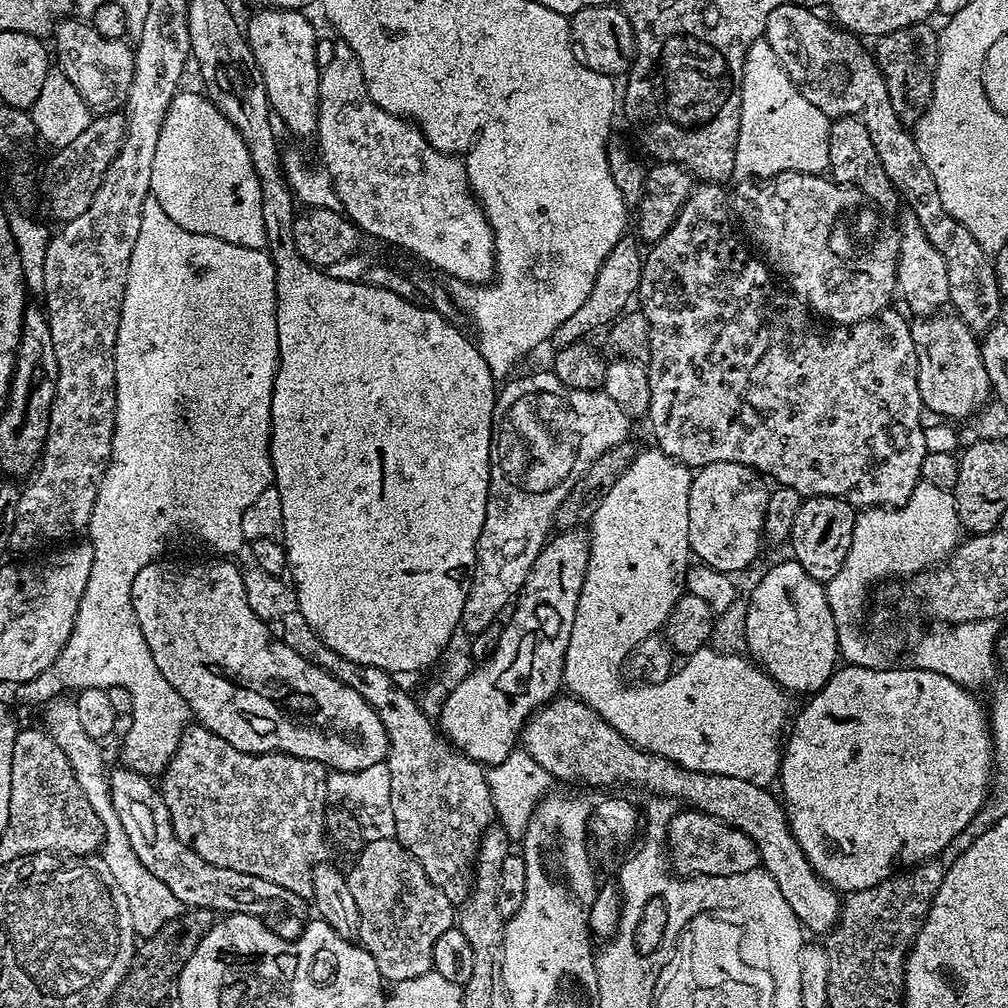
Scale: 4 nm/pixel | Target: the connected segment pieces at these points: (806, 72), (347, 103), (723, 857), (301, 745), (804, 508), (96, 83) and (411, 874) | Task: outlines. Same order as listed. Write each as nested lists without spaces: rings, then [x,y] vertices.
[[[785,2],[769,14],[763,39],[767,40],[770,50],[778,54],[782,70],[786,70],[790,82],[794,82],[806,102],[814,102],[814,106],[829,118],[854,116],[870,130],[870,142],[874,142],[874,150],[878,150],[878,158],[882,158],[882,170],[886,170],[890,182],[899,192],[903,207],[918,218],[918,226],[922,226],[926,238],[930,238],[930,246],[934,246],[934,250],[942,254],[942,262],[946,262],[951,311],[971,332],[983,334],[1001,319],[1002,297],[993,257],[982,250],[982,246],[974,242],[970,230],[942,206],[938,186],[934,186],[934,178],[916,149],[915,135],[901,124],[898,114],[894,114],[884,75],[875,59],[864,53],[862,45],[855,44],[860,42],[825,20],[819,20],[800,4]]]
[[[336,42],[332,48],[332,57],[328,61],[323,61],[320,69],[320,81],[318,82],[318,122],[314,133],[314,140],[320,143],[320,156],[324,159],[324,164],[328,167],[328,172],[332,175],[332,180],[336,183],[336,196],[340,199],[339,207],[344,216],[352,220],[364,232],[365,237],[377,236],[380,240],[389,240],[392,244],[397,244],[400,248],[405,248],[408,252],[413,252],[420,260],[425,260],[428,264],[433,264],[440,272],[445,272],[456,282],[465,284],[479,284],[491,281],[496,270],[496,251],[494,250],[494,237],[492,237],[492,227],[488,225],[488,220],[484,216],[484,209],[480,207],[475,196],[472,195],[468,186],[468,175],[464,169],[463,159],[459,155],[439,152],[437,148],[432,148],[424,133],[416,127],[415,123],[405,120],[403,116],[395,116],[386,110],[382,110],[370,97],[364,85],[362,70],[354,50],[343,42]]]
[[[680,810],[673,814],[668,820],[666,835],[666,852],[672,855],[672,864],[675,875],[680,878],[699,878],[702,876],[729,876],[730,874],[746,874],[757,871],[761,867],[760,855],[742,830],[722,822],[716,816],[707,816],[705,812],[695,810]]]
[[[157,558],[151,564],[142,566],[138,574],[134,574],[134,586],[132,587],[132,606],[134,617],[138,618],[138,626],[142,630],[142,637],[146,638],[146,645],[150,648],[150,655],[154,657],[154,663],[158,670],[162,670],[162,678],[182,694],[182,698],[188,703],[189,713],[204,727],[208,728],[218,738],[227,742],[228,747],[237,748],[243,752],[285,752],[298,758],[313,760],[323,764],[325,769],[332,772],[357,772],[366,770],[366,766],[385,763],[388,755],[388,735],[378,718],[378,714],[350,686],[346,686],[338,678],[334,678],[326,670],[322,670],[316,664],[311,664],[302,654],[294,654],[290,646],[286,646],[281,640],[275,640],[270,630],[250,610],[250,602],[246,602],[246,586],[244,585],[244,572],[232,565],[228,558],[212,558],[216,560],[164,560]]]
[[[810,496],[801,499],[798,514],[794,514],[790,537],[791,555],[812,578],[827,582],[834,578],[834,574],[838,574],[838,570],[842,570],[842,562],[846,562],[846,554],[852,545],[857,515],[857,509],[838,496]]]
[[[65,18],[59,21],[54,29],[55,36],[55,67],[62,74],[66,74],[66,78],[70,78],[74,90],[82,94],[86,106],[96,114],[123,109],[134,74],[136,54],[133,45],[127,44],[127,39],[124,38],[111,40],[98,34],[91,23],[80,18]]]
[[[395,837],[367,841],[355,857],[352,870],[346,877],[350,891],[358,907],[358,940],[361,947],[374,958],[381,979],[395,984],[418,978],[432,969],[434,944],[439,935],[452,928],[456,922],[456,906],[446,894],[426,877],[418,860]]]

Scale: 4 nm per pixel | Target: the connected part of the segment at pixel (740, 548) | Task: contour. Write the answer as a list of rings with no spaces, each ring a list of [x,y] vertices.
[[[714,462],[692,477],[688,499],[688,547],[701,565],[725,574],[748,568],[760,552],[770,488],[765,477],[738,462]]]

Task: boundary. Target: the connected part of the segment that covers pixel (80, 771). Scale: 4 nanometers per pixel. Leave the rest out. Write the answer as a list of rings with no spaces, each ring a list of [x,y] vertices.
[[[51,699],[43,705],[43,731],[52,737],[53,742],[62,750],[62,754],[66,754],[74,778],[78,778],[78,786],[82,786],[82,794],[86,794],[86,802],[94,806],[94,814],[98,814],[98,822],[102,822],[104,842],[98,849],[98,855],[106,862],[110,874],[114,874],[114,882],[118,882],[122,894],[126,894],[126,902],[130,906],[130,918],[134,922],[137,937],[157,936],[162,926],[166,926],[166,922],[181,919],[182,905],[166,883],[156,878],[154,874],[150,874],[134,854],[134,849],[130,846],[130,841],[122,828],[122,821],[114,808],[114,802],[111,800],[110,772],[108,768],[104,769],[104,756],[100,753],[101,745],[92,740],[90,734],[86,734],[86,730],[82,730],[75,703],[71,699],[64,699]]]

